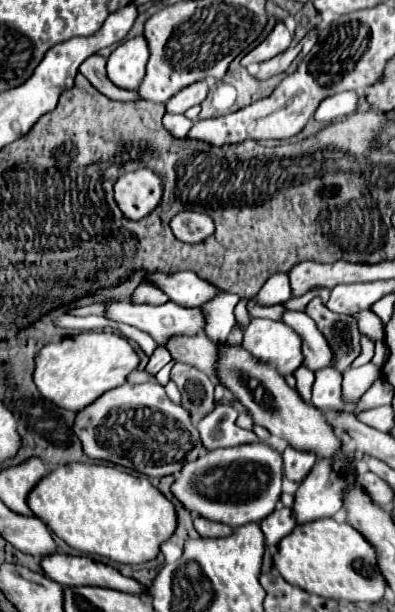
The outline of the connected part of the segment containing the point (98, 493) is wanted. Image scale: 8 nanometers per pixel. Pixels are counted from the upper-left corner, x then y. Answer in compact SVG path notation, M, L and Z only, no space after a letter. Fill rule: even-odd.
M66 463L44 475L26 499L34 517L44 521L54 535L72 549L88 555L102 555L118 563L144 563L158 555L160 545L176 529L176 509L144 475L131 474L112 464Z

